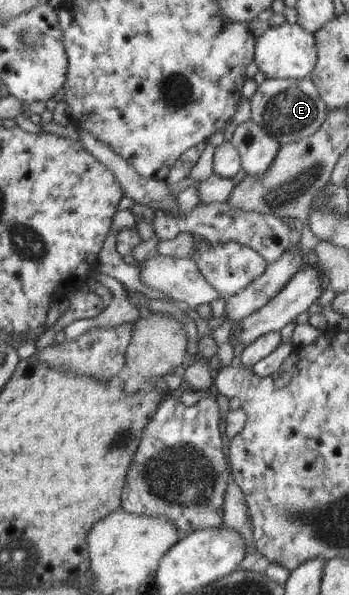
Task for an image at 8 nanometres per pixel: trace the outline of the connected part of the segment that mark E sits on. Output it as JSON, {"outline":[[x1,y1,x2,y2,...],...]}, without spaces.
{"outline":[[267,77,252,95,250,103,250,120,281,145,315,133,324,123,329,111,310,78]]}

